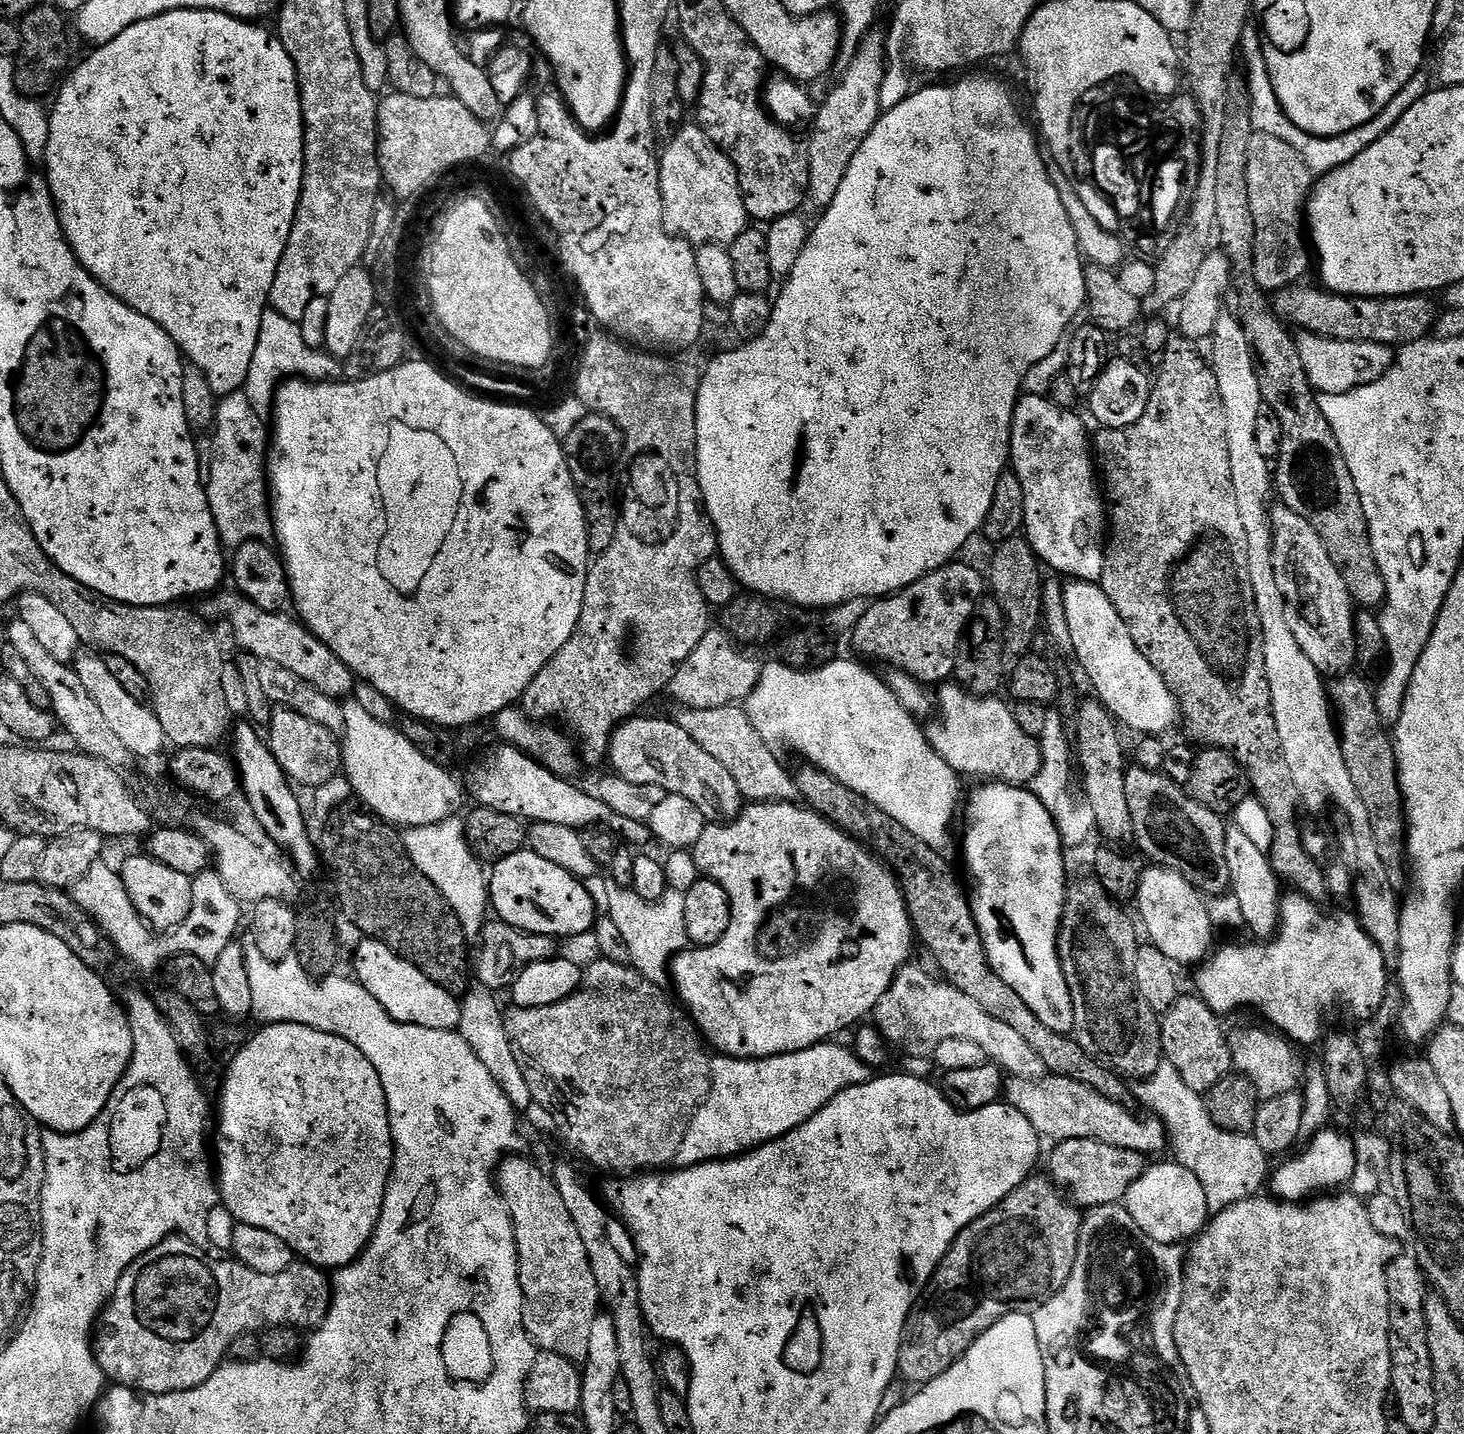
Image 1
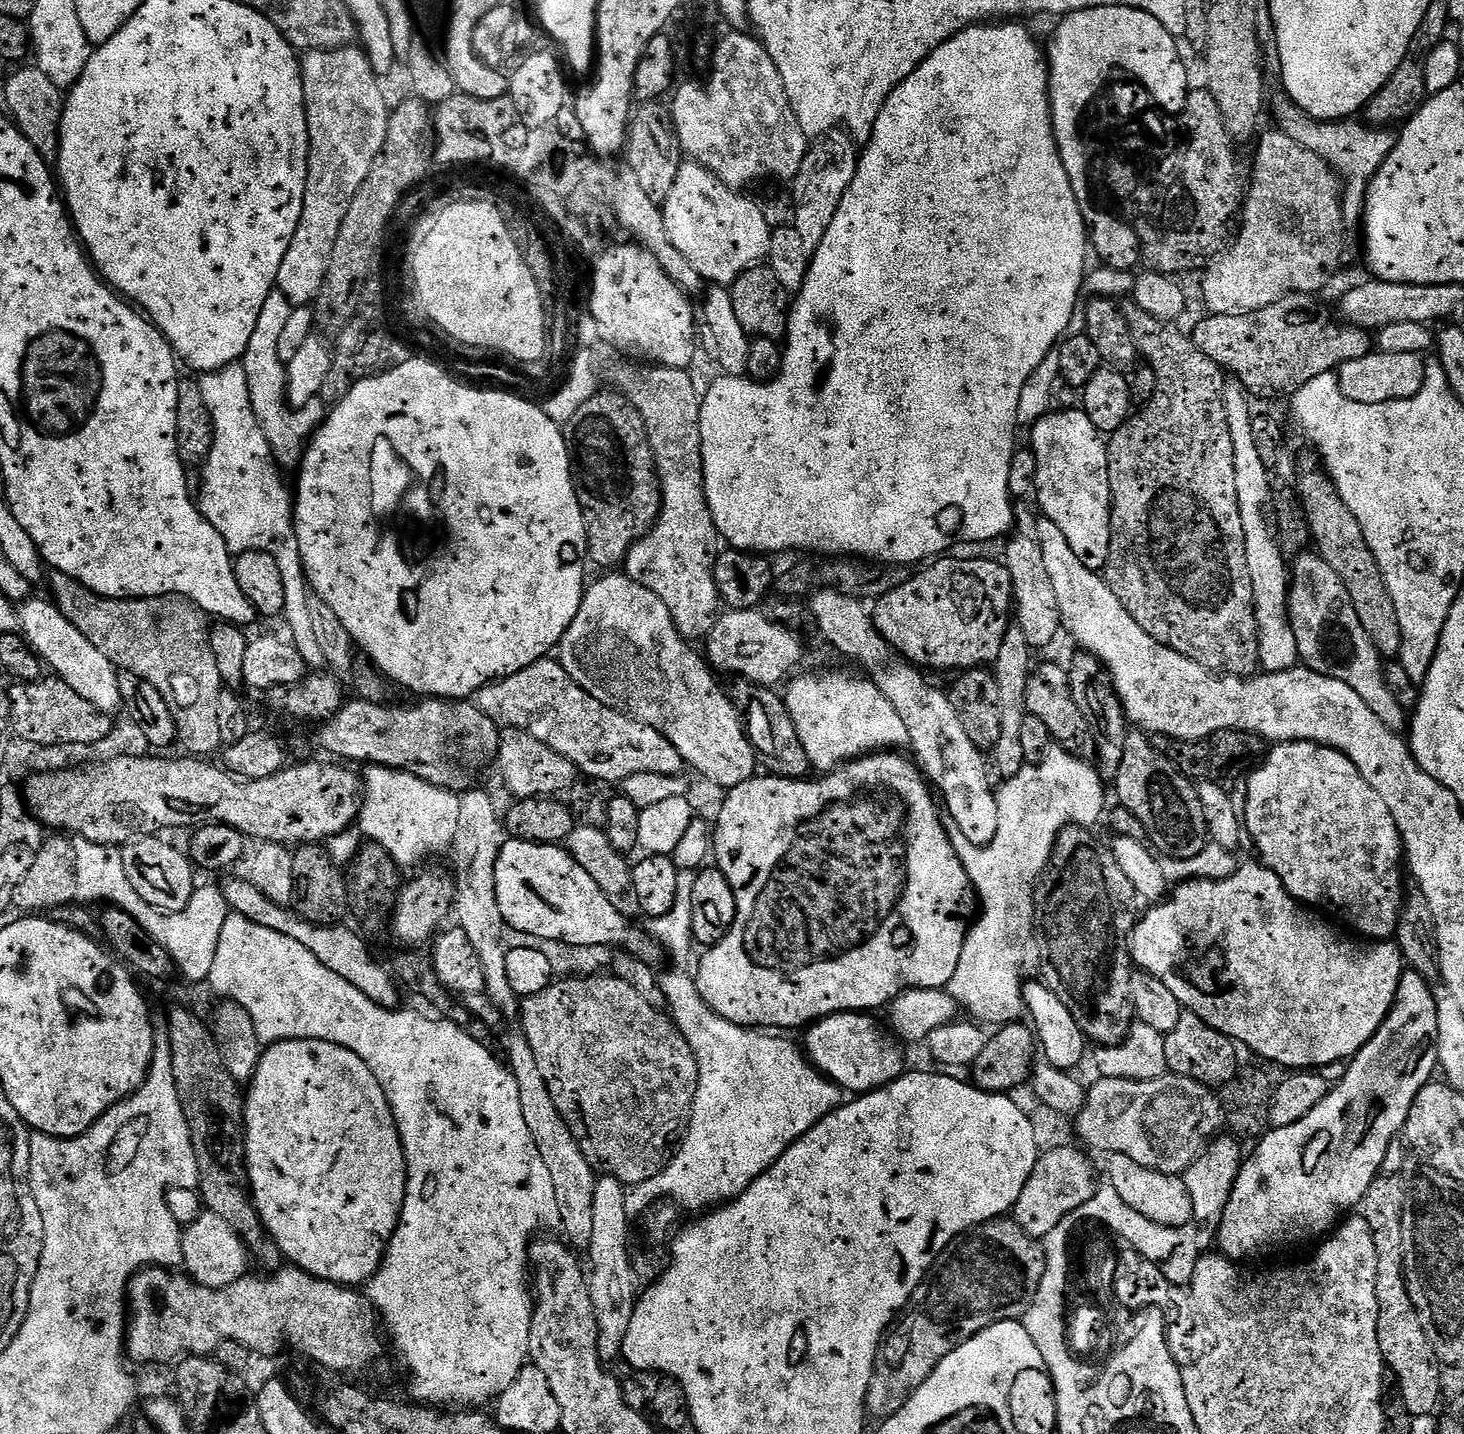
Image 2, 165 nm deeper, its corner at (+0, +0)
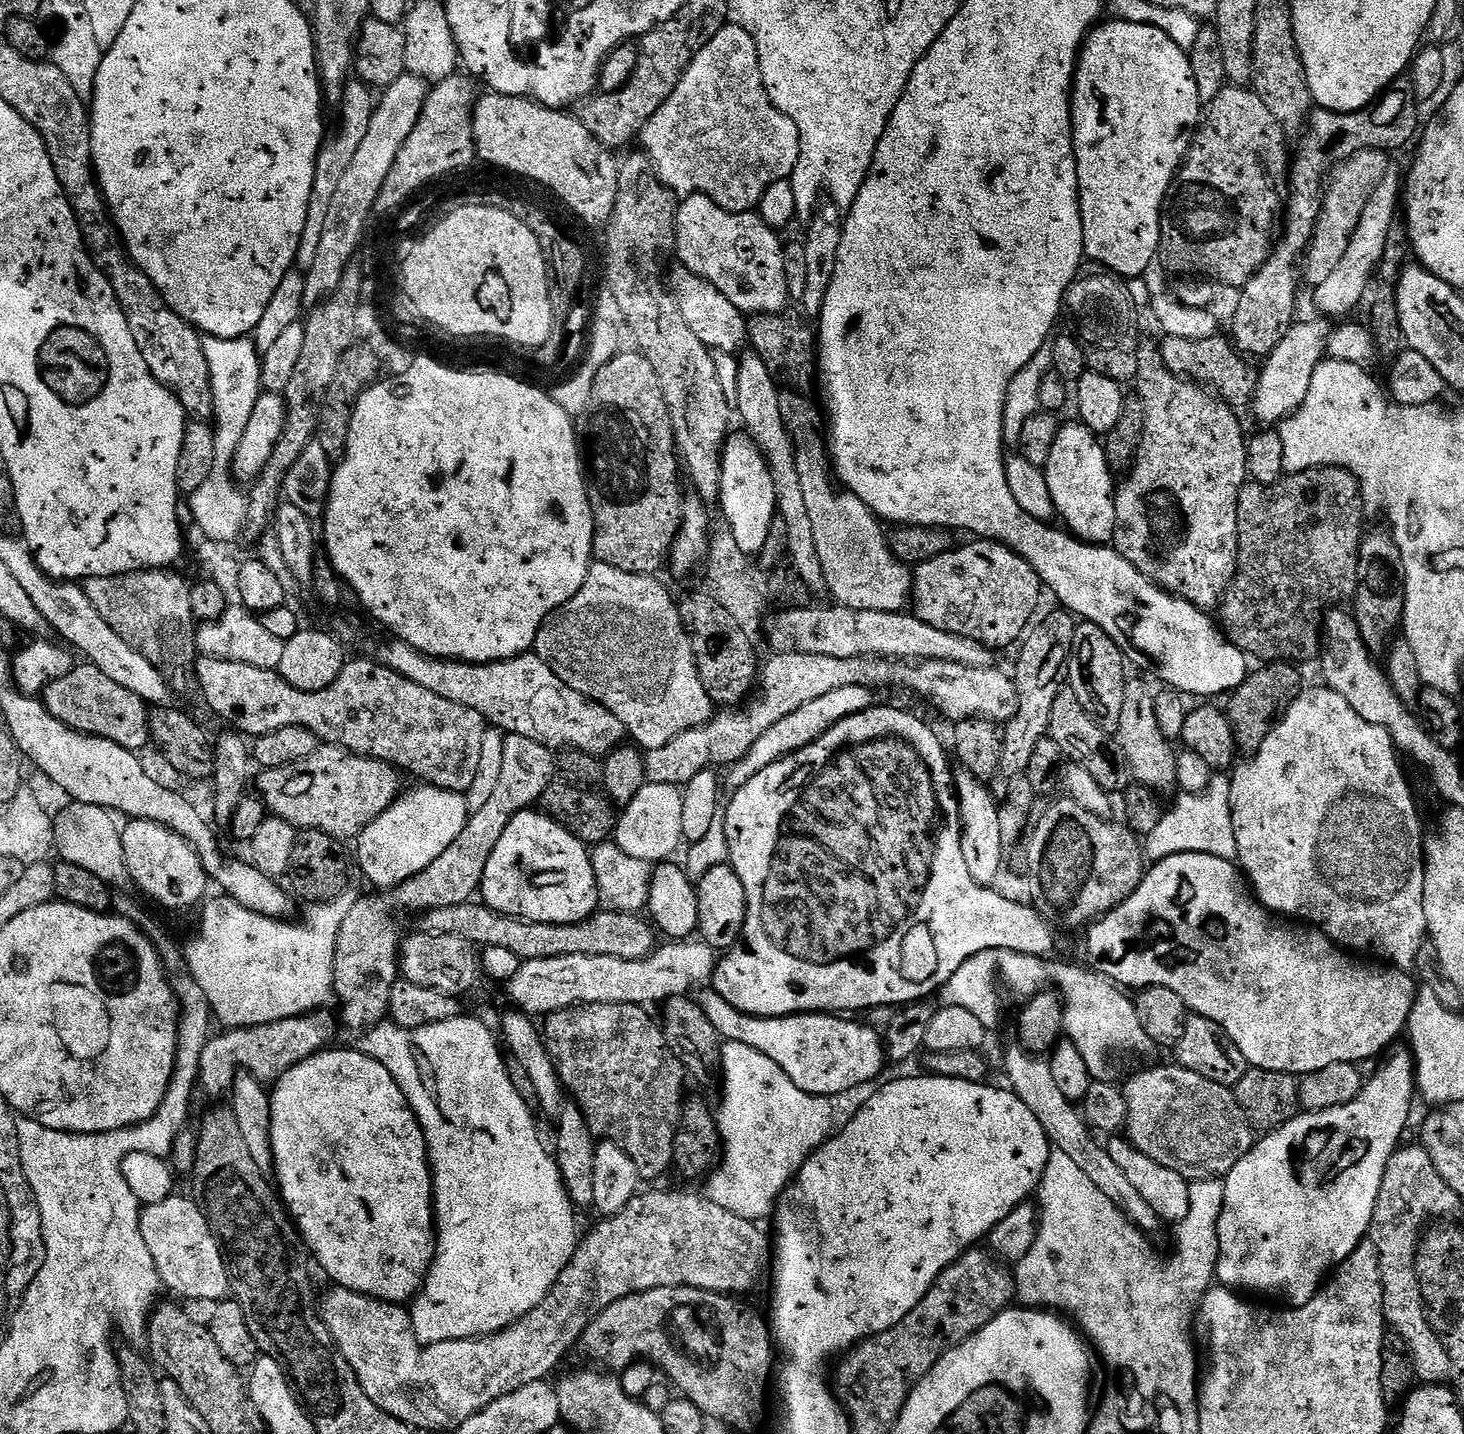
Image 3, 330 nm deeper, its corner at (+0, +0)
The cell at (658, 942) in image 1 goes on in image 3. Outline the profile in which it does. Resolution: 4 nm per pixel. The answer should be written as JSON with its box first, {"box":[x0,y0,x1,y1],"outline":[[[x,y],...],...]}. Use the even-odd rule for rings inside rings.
{"box":[702,1040,833,1222],"outline":[[[730,1040],[721,1047],[720,1070],[724,1097],[720,1100],[720,1112],[718,1108],[715,1117],[716,1128],[720,1131],[722,1159],[715,1171],[703,1181],[702,1192],[710,1202],[722,1206],[722,1210],[730,1210],[730,1214],[738,1214],[738,1218],[764,1222],[767,1216],[769,1219],[775,1213],[777,1200],[812,1153],[833,1135],[833,1101],[826,1096],[811,1096],[806,1094],[806,1090],[798,1090],[778,1062],[770,1062],[766,1054],[758,1054],[758,1050],[750,1050],[750,1046],[742,1042]]]}

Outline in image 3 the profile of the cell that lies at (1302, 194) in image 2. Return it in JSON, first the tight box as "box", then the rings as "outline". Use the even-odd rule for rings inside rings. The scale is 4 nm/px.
{"box":[1304,150,1390,286],"outline":[[[1362,150],[1332,173],[1324,194],[1324,205],[1318,218],[1316,233],[1312,245],[1308,248],[1308,258],[1304,261],[1304,280],[1310,282],[1309,285],[1315,286],[1326,282],[1326,278],[1330,278],[1332,271],[1338,267],[1338,262],[1346,258],[1350,238],[1354,238],[1358,222],[1362,222],[1362,210],[1366,210],[1370,194],[1378,190],[1378,182],[1382,182],[1382,174],[1386,174],[1389,162],[1390,156],[1387,152]]]}

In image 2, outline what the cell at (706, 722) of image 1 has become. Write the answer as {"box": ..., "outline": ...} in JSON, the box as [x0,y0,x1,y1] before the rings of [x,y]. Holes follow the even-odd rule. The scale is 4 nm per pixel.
{"box":[558,574,758,790],"outline":[[[604,574],[601,580],[596,580],[587,585],[584,589],[584,597],[578,606],[578,614],[574,614],[574,622],[570,622],[570,626],[566,630],[566,634],[562,634],[558,645],[558,662],[566,670],[566,674],[570,674],[570,678],[578,686],[582,686],[582,690],[586,690],[586,694],[590,694],[594,698],[598,698],[598,702],[602,702],[606,706],[610,706],[614,710],[618,710],[622,714],[626,714],[630,718],[634,718],[638,722],[642,722],[646,726],[650,726],[654,730],[658,730],[658,734],[662,734],[674,746],[674,750],[678,750],[678,754],[684,759],[685,765],[690,769],[693,768],[700,776],[705,776],[712,784],[717,784],[721,790],[727,790],[738,786],[742,782],[751,780],[758,768],[758,753],[753,748],[752,743],[748,740],[748,734],[742,719],[742,713],[739,708],[732,702],[731,695],[727,691],[724,692],[716,685],[717,677],[714,675],[713,669],[706,663],[705,657],[695,652],[693,645],[685,640],[684,636],[679,633],[674,626],[674,618],[670,618],[670,612],[666,610],[666,604],[662,602],[651,590],[646,590],[646,586],[642,586],[638,582],[631,580],[626,574],[620,576],[612,576],[616,574]]]}

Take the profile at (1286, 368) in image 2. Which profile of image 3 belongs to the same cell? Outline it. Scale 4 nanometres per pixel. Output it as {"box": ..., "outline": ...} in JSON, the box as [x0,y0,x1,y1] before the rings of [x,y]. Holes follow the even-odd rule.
{"box":[1159,334,1257,410],"outline":[[[1217,334],[1210,338],[1191,340],[1190,338],[1174,338],[1164,336],[1159,345],[1164,365],[1176,376],[1183,376],[1205,389],[1211,390],[1219,399],[1223,400],[1233,410],[1247,409],[1256,394],[1257,369],[1251,368],[1249,361],[1241,357],[1236,351],[1236,345],[1231,339]]]}

